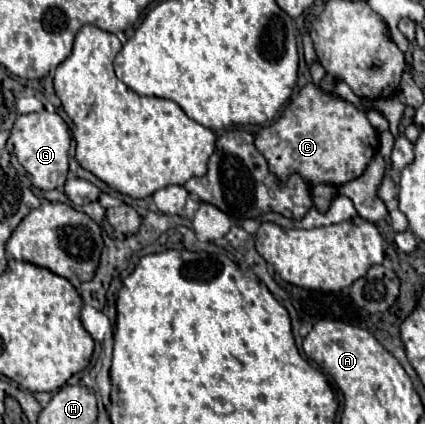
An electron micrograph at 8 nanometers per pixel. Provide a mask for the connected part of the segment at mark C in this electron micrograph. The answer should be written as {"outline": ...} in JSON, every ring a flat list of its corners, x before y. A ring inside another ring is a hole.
{"outline":[[329,74,321,80,319,86,309,82,289,102,289,106,285,108,285,112,281,114,281,118,277,122,261,128,255,134,255,148,265,156,267,164,269,164,269,172,273,172,273,176,277,180,285,182,291,174,299,174,309,184,309,188,313,188,317,184,341,186,341,184,347,184,347,182,359,178,365,172,367,164,377,154,377,150,379,150,379,132,369,124,367,116,361,110,357,110,351,102,343,100,335,92,337,82,339,82,339,78,329,76]]}

